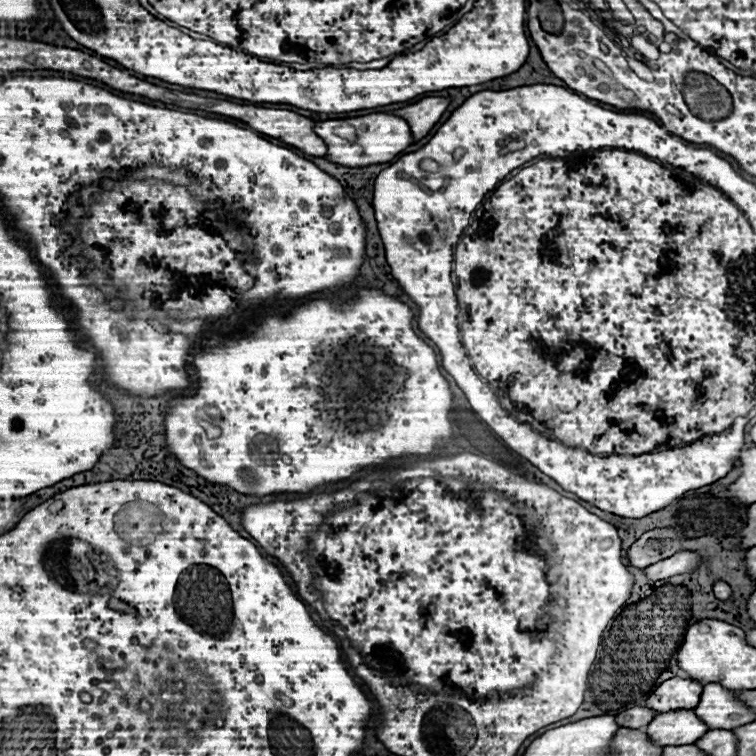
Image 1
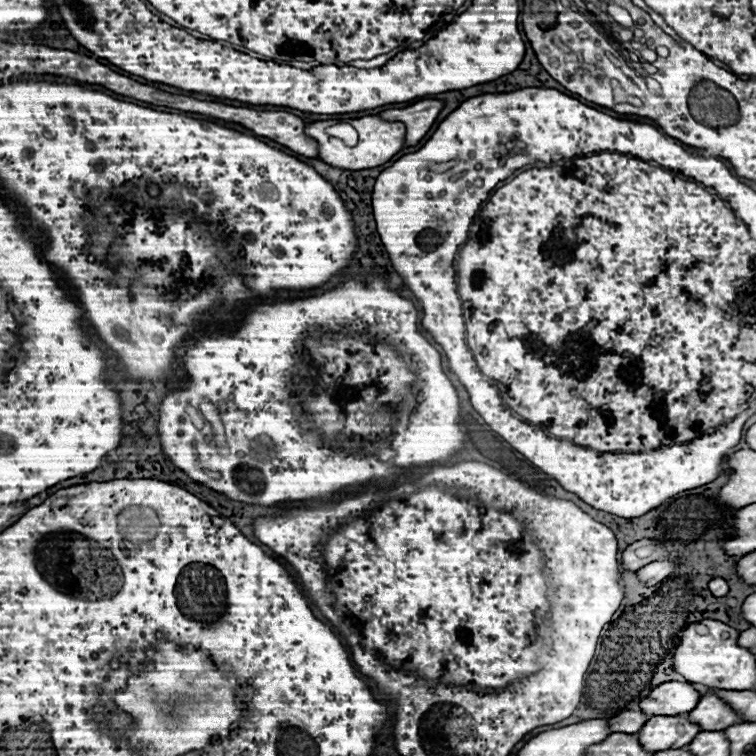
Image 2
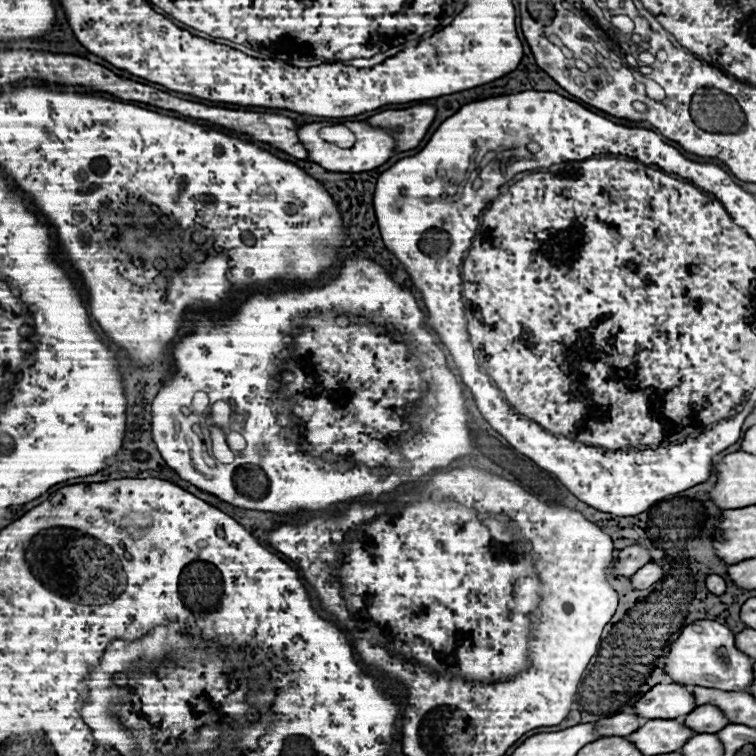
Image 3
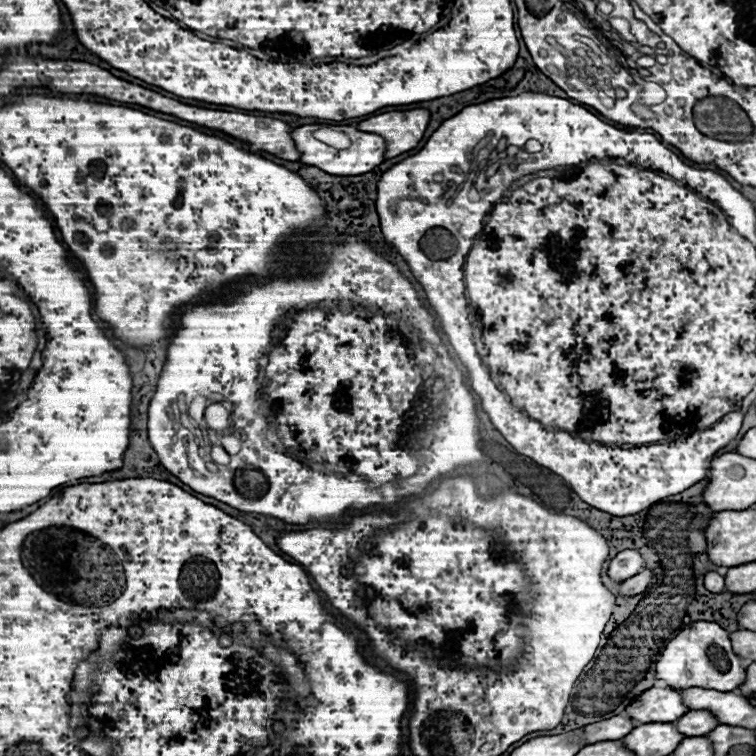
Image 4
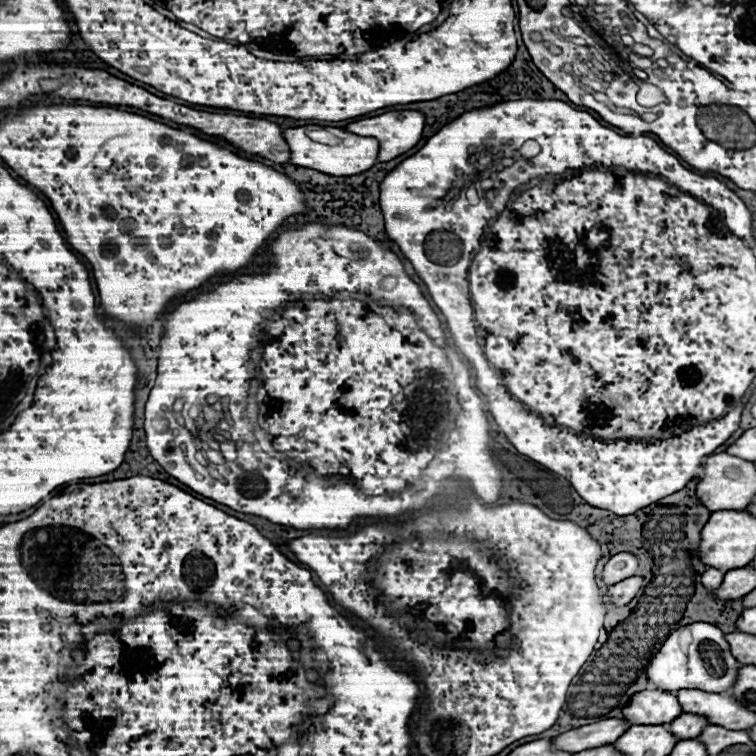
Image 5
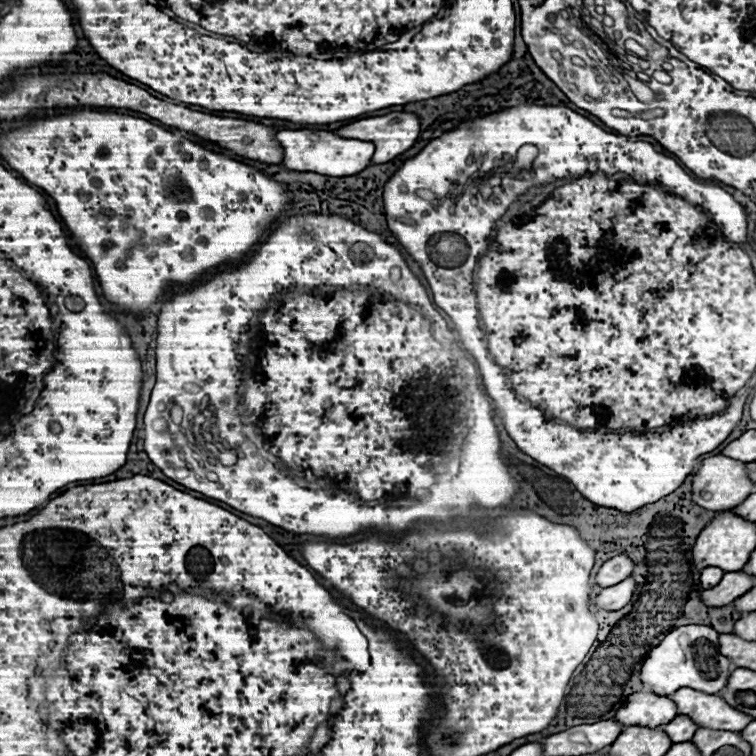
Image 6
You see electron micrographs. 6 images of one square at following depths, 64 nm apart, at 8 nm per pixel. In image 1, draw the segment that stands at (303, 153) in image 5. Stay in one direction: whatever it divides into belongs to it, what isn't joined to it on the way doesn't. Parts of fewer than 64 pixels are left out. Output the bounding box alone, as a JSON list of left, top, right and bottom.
[314,112,414,166]

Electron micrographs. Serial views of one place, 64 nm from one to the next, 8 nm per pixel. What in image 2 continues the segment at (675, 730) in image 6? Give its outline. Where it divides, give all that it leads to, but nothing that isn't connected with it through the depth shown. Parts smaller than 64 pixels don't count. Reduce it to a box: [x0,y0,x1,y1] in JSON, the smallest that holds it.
[688,694,742,730]

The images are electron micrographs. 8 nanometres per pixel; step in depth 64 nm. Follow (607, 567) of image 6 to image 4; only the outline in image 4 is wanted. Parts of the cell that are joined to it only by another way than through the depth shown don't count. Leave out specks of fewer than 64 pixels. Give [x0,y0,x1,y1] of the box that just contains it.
[608,550,644,582]

